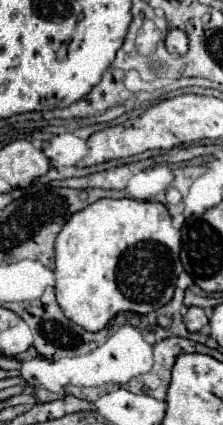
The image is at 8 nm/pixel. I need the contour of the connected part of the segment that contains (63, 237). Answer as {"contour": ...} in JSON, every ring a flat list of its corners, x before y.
{"contour":[[132,198,98,200,76,212,56,238,56,298,62,312,88,332,102,330,116,314,134,312,150,314,172,300,178,274,184,270,180,262,180,230,172,226,172,218,160,202,138,202]]}

